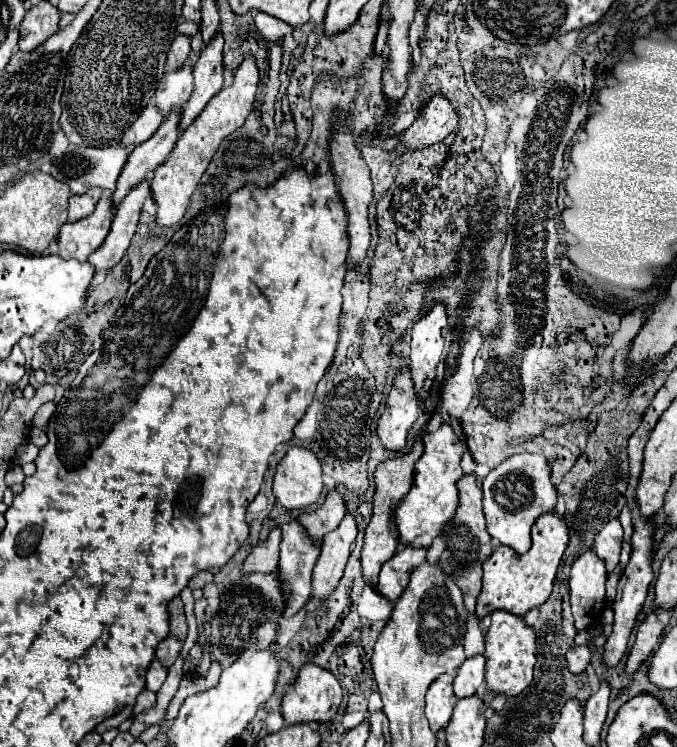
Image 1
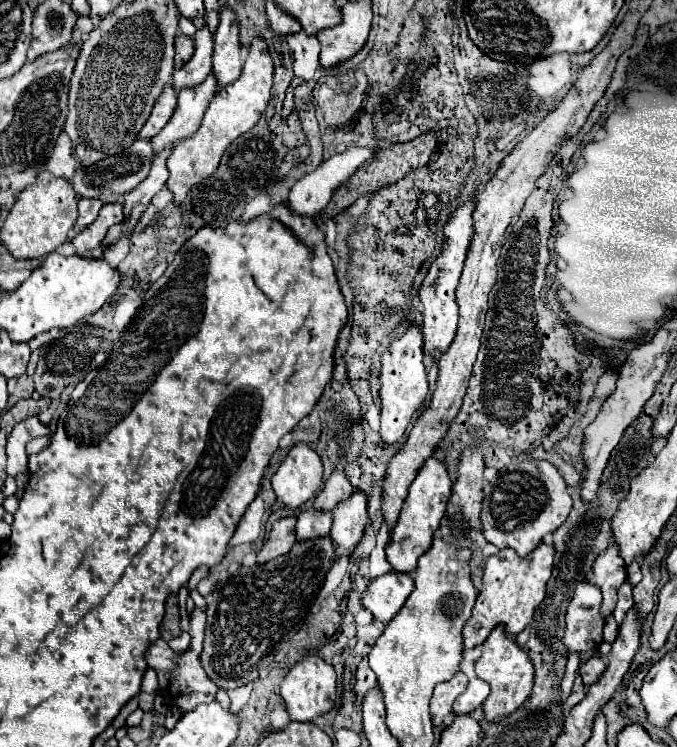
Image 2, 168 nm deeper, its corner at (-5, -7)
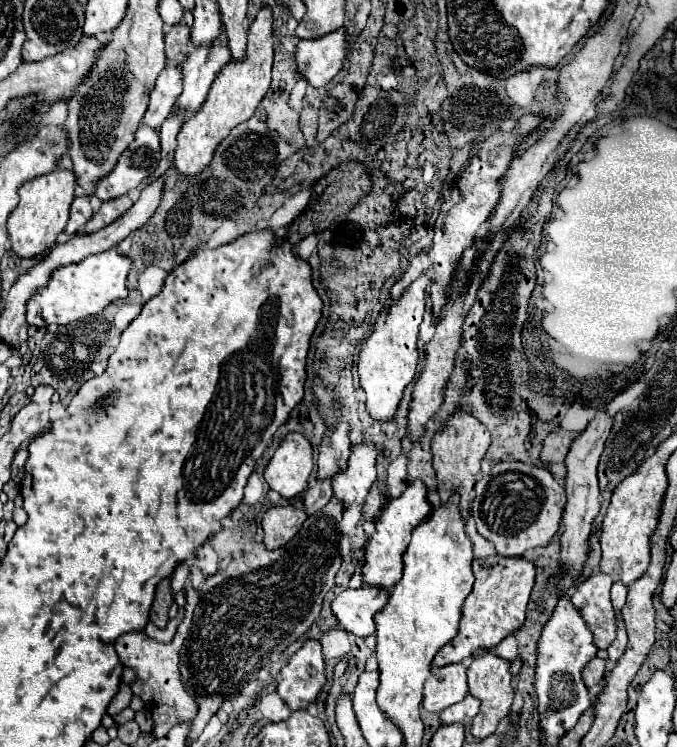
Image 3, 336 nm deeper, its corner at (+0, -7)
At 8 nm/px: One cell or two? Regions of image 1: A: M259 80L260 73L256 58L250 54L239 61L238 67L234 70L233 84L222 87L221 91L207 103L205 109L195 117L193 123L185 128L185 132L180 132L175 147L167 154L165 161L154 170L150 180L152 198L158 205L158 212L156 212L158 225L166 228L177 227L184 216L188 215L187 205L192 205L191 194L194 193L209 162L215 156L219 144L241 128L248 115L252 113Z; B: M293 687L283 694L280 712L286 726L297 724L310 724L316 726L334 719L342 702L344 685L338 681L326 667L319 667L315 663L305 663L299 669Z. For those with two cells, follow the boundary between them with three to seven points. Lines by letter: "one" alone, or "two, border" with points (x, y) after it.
A: one
B: one

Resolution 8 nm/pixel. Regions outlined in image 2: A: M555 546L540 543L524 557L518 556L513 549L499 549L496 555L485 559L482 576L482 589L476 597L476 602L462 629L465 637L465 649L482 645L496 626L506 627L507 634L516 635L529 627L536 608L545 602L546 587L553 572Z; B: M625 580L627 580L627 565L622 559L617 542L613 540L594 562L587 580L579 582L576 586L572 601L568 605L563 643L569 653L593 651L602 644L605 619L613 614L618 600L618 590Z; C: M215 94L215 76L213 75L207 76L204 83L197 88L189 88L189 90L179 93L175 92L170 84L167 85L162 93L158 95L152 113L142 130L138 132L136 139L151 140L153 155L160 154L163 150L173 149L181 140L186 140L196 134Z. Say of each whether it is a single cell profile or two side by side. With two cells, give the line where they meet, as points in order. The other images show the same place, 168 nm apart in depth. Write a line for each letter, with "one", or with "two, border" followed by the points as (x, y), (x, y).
A: one
B: two, border (586, 580), (600, 588), (602, 595), (600, 612), (605, 618)
C: two, border (177, 93), (175, 108), (171, 116), (165, 126), (150, 139)

